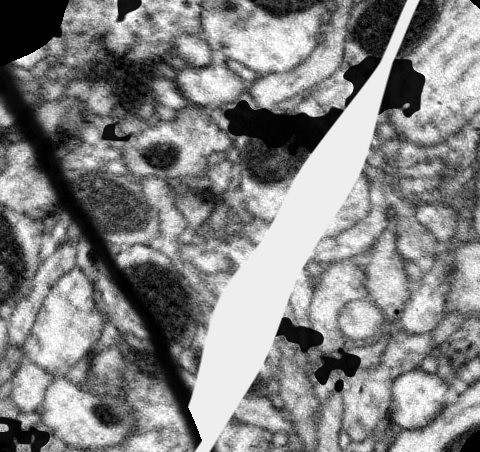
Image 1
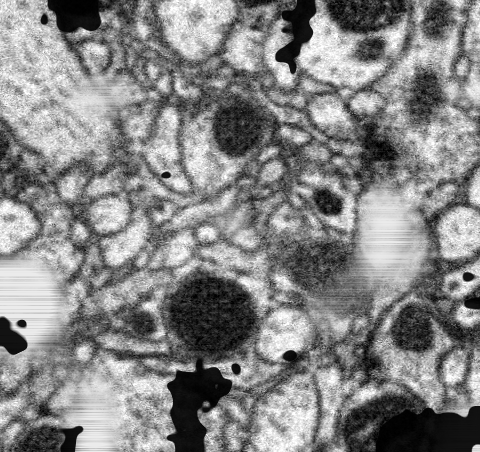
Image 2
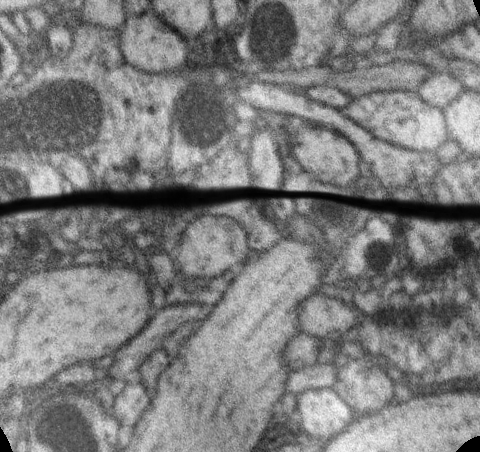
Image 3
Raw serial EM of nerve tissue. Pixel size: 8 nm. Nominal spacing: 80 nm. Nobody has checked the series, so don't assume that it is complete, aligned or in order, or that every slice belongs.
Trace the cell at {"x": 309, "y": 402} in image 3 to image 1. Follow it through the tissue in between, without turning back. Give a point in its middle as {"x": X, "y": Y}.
{"x": 416, "y": 399}

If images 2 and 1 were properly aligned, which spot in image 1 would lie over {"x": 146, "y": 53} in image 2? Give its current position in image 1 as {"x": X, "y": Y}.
{"x": 441, "y": 176}

